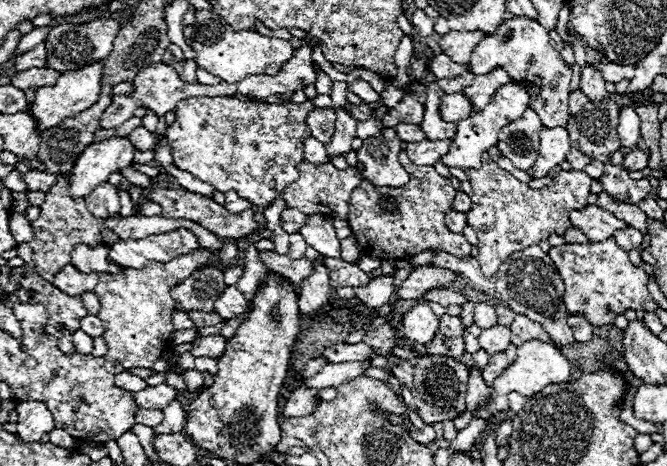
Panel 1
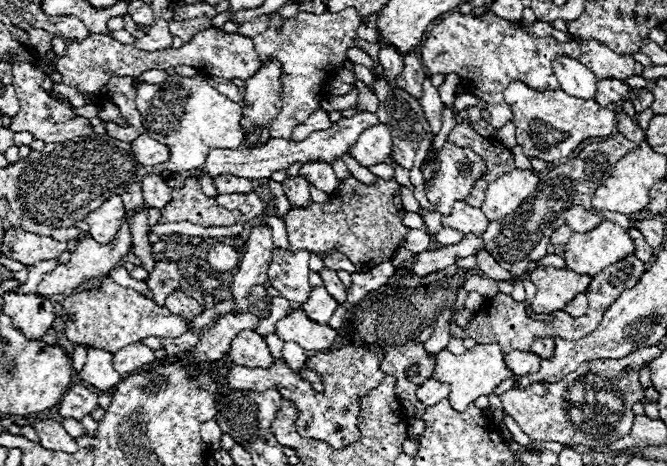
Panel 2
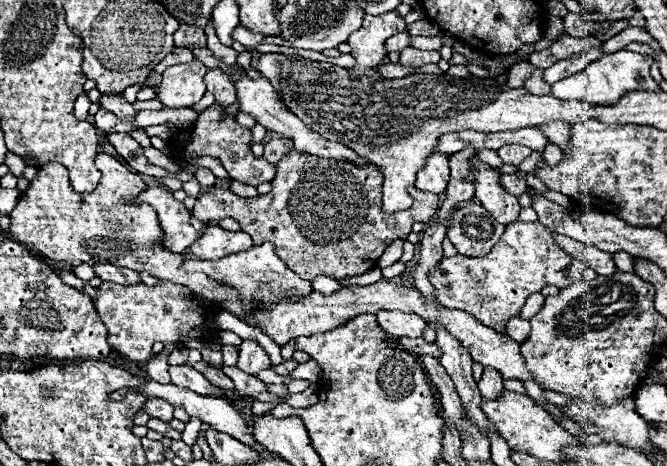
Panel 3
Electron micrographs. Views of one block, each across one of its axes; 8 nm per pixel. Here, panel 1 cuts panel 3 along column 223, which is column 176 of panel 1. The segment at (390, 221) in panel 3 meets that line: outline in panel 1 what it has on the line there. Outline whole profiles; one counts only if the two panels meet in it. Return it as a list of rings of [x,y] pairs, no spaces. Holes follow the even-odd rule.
[[[156,188],[146,194],[150,202],[158,202],[162,206],[162,216],[164,218],[186,218],[192,222],[198,222],[206,230],[214,232],[220,238],[240,238],[252,234],[258,226],[254,222],[254,210],[244,210],[242,214],[230,214],[224,206],[214,202],[212,198],[206,198],[202,194],[190,194],[188,190],[176,188],[176,190],[166,190],[166,188]]]

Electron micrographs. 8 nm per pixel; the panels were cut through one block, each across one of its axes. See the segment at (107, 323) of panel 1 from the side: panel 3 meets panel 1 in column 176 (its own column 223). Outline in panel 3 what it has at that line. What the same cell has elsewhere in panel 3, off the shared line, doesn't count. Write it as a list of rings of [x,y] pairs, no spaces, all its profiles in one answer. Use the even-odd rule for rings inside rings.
[[[270,242],[254,244],[246,252],[236,252],[226,258],[218,258],[218,260],[186,260],[184,268],[190,272],[204,272],[216,282],[224,282],[224,286],[232,286],[240,290],[240,298],[248,304],[250,302],[272,304],[284,298],[284,294],[290,290],[294,292],[294,296],[308,296],[312,292],[310,282],[298,278],[292,270],[288,270],[286,264],[274,254],[274,246]]]

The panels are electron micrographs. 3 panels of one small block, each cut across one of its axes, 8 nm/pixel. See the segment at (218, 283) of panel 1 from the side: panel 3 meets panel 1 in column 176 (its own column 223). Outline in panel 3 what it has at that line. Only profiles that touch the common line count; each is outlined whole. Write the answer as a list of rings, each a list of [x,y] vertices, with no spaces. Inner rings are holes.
[[[96,154],[96,168],[102,172],[96,190],[78,194],[72,190],[68,170],[62,164],[50,162],[38,166],[38,174],[30,182],[30,188],[22,192],[16,208],[8,214],[14,240],[30,246],[48,260],[60,262],[66,270],[80,264],[94,266],[94,262],[114,262],[114,266],[126,266],[136,272],[146,270],[158,280],[190,288],[208,302],[224,304],[224,310],[234,316],[246,316],[248,308],[242,304],[238,290],[218,284],[202,272],[186,272],[182,268],[186,256],[162,248],[162,228],[158,226],[156,210],[142,202],[134,202],[134,198],[148,188],[140,174],[130,172],[108,154]]]

